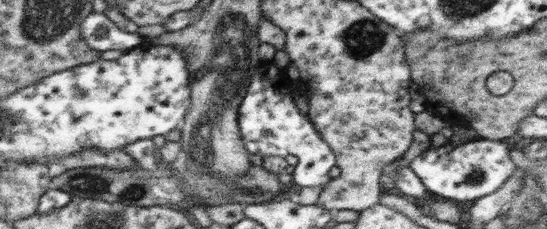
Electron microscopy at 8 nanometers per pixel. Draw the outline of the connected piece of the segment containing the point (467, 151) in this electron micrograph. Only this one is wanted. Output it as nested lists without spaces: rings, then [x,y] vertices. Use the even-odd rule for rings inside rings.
[[[477,138],[466,143],[448,142],[441,147],[430,147],[412,159],[410,169],[421,180],[429,194],[455,202],[471,202],[499,191],[516,172],[516,165],[503,141]]]

